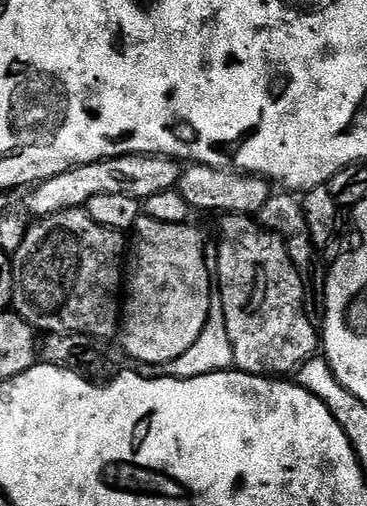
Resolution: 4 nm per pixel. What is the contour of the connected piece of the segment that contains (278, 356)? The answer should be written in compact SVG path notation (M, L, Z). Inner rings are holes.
M227 214L221 219L222 222L222 243L218 246L218 266L216 262L216 289L222 294L224 300L224 324L228 324L228 340L232 340L234 349L234 366L243 370L246 374L260 374L263 376L290 376L297 371L309 358L315 357L320 350L320 334L310 323L306 315L306 290L302 287L302 278L299 267L294 265L286 243L282 241L279 234L267 230L261 221L255 220L249 214Z

